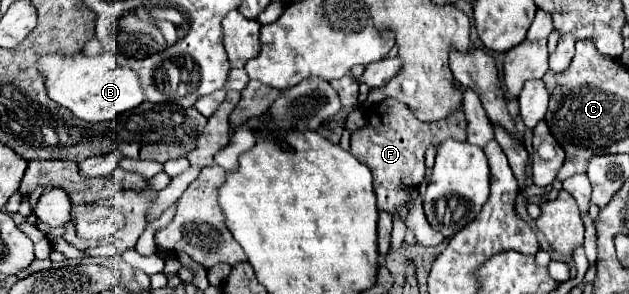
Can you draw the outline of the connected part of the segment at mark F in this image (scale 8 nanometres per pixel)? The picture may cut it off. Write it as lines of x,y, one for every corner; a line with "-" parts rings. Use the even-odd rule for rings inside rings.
383,99
377,105
363,109
367,125
351,133
351,153
365,163
373,173
373,187
377,193
377,209
405,219
407,201
419,193
419,187
425,179
425,151
431,145
455,137
465,139
465,115
461,111
449,113
441,121
423,123
419,121
405,103
397,99

